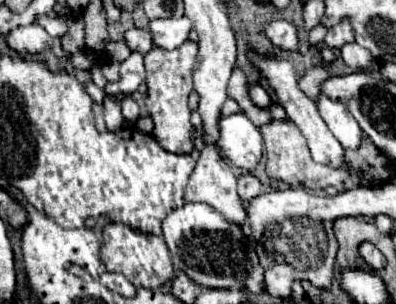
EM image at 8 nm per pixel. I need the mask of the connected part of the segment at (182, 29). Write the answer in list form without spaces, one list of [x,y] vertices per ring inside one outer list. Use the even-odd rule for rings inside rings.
[[[186,16],[150,20],[150,32],[152,32],[154,44],[160,48],[166,48],[166,50],[174,50],[182,42],[186,42],[190,28],[192,28],[192,22]]]

